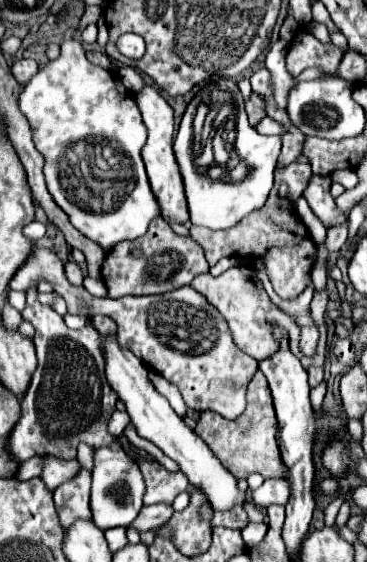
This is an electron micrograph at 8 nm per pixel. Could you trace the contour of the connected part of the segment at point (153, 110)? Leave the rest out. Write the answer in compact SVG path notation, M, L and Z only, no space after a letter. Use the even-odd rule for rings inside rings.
M146 85L138 95L136 95L136 103L140 107L144 125L148 129L148 141L142 149L142 159L146 163L146 173L148 173L148 181L150 187L154 191L154 197L160 205L160 217L166 223L180 223L184 225L188 221L188 207L186 207L186 195L182 191L182 177L178 171L178 163L172 151L172 143L174 143L174 113L172 107L164 101L164 97L150 85Z

